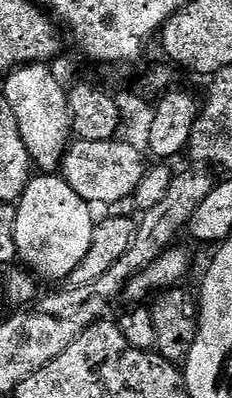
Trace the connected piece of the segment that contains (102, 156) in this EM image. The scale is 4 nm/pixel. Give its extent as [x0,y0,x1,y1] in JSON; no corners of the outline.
[59,139,147,205]

